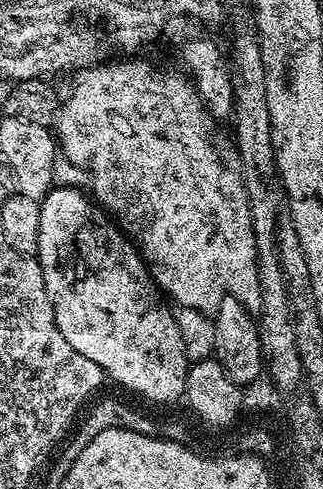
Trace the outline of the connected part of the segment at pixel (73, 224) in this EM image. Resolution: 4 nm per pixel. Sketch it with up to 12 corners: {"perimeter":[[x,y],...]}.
{"perimeter":[[87,194],[40,202],[56,327],[109,380],[174,401],[184,339]]}

